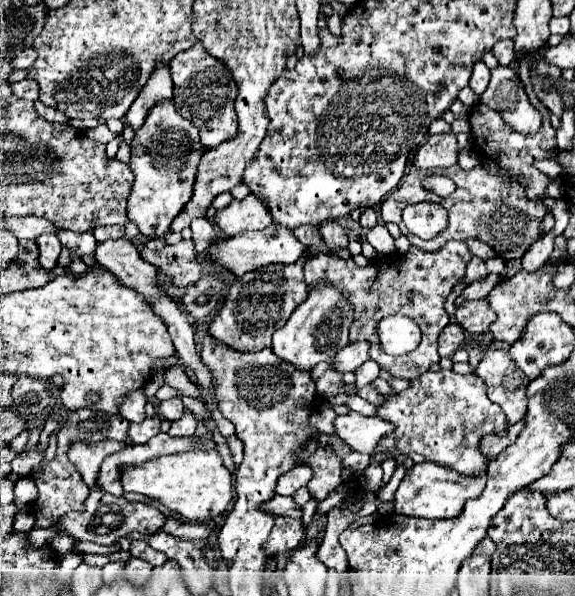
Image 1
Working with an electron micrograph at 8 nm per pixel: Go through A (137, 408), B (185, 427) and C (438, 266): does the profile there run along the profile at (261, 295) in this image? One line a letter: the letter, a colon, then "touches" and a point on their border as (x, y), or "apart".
A: apart
B: apart
C: touches (303, 272)

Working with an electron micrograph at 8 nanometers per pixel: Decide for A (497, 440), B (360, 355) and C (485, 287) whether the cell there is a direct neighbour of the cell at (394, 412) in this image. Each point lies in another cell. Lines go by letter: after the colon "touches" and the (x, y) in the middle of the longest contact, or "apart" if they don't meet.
A: touches (485, 435)
B: apart
C: apart

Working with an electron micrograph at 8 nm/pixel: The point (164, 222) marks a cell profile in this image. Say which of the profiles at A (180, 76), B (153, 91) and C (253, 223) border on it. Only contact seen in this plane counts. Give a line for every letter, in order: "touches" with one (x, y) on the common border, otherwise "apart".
A: touches (191, 123)
B: touches (149, 112)
C: apart

